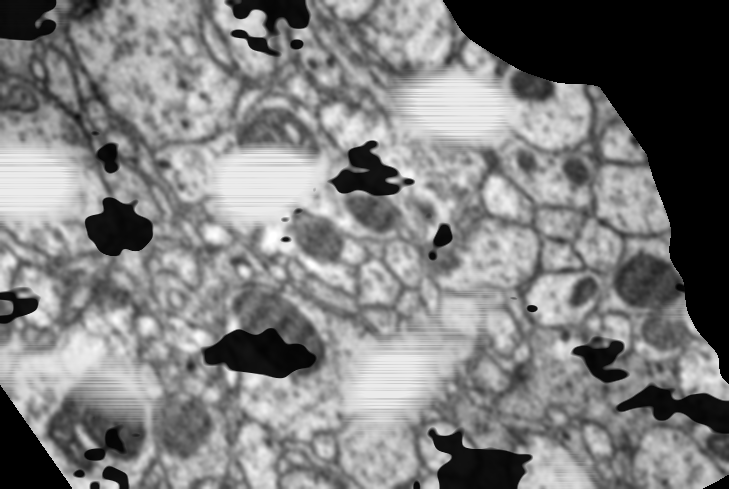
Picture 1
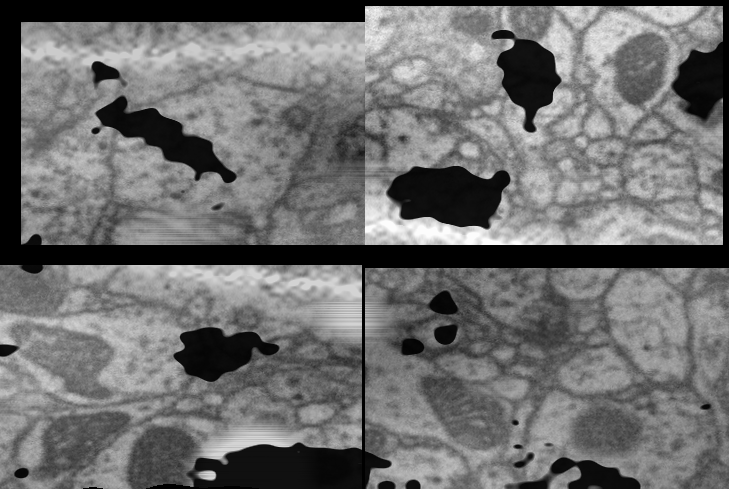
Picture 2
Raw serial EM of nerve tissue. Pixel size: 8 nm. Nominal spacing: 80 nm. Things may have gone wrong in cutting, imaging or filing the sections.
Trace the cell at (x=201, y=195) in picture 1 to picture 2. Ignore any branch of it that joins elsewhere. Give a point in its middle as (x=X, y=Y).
(x=497, y=485)

